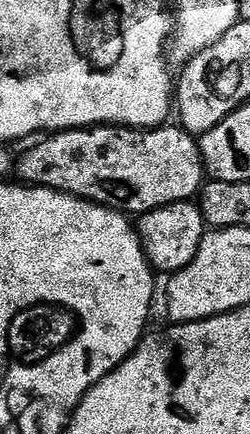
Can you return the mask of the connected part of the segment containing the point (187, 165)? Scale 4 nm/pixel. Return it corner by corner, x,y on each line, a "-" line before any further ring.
170,125
153,130
135,130
129,126
91,126
85,130
59,130
35,141
35,146
19,162
17,159
17,181
28,186
43,186
59,190
61,194
86,198
98,206
109,206
127,216
141,216
156,208
189,202
204,185
202,154
198,151
195,135
177,125

